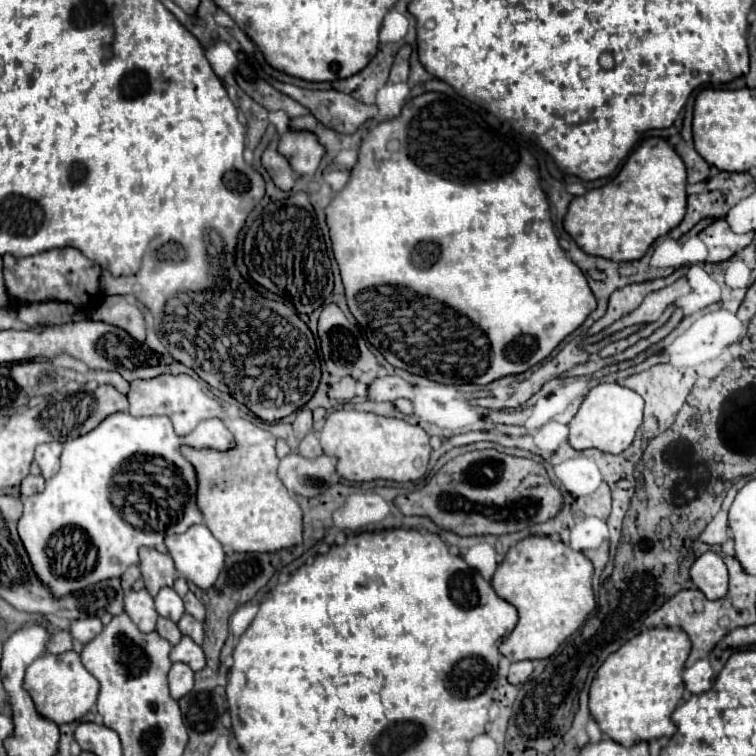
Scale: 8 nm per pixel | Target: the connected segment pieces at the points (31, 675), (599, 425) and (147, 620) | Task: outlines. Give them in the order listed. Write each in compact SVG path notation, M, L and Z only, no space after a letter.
M70 650L70 652L62 652L62 654L46 652L38 660L34 660L26 670L24 690L36 702L36 710L38 710L40 716L62 726L62 724L80 720L82 716L86 716L92 710L92 706L96 704L96 698L98 698L100 684L82 666L80 656Z
M598 384L586 394L576 416L570 420L568 442L574 450L598 448L608 454L620 454L632 444L634 434L642 424L642 410L644 400L634 390L620 384Z
M148 590L140 592L128 592L124 596L124 612L132 618L132 622L142 630L142 632L154 632L156 628L156 610L154 610L154 600L148 594Z

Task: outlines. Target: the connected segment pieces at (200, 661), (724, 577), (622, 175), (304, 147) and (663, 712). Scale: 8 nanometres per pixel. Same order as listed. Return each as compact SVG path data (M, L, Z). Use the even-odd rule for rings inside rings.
M182 636L182 640L176 646L172 646L170 660L172 662L184 662L194 672L198 672L198 670L202 670L206 666L206 658L204 658L202 648L198 644L194 644L192 638L188 638L188 636Z
M704 552L690 568L692 582L704 592L708 600L720 600L728 592L728 570L720 554Z
M648 138L628 156L612 182L570 202L564 230L586 254L614 262L632 262L640 260L656 238L674 230L684 214L686 166L664 138Z
M288 130L280 136L278 152L288 160L298 176L312 176L318 170L324 148L312 132Z
M654 628L634 636L604 660L590 684L590 714L610 740L622 746L634 746L636 742L648 742L664 736L670 738L676 732L676 726L670 716L684 694L682 670L690 648L692 646L686 632L676 628Z

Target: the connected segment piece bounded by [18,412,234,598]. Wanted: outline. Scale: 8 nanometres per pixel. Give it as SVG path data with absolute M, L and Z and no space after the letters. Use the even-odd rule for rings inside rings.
M120 412L100 422L92 434L68 438L60 444L62 454L58 474L46 480L46 488L40 494L22 500L24 514L18 522L18 534L32 560L34 572L56 598L100 580L120 578L128 566L140 562L140 546L166 552L164 536L168 528L172 528L172 532L184 532L190 526L200 524L204 518L196 506L196 474L178 448L180 444L188 444L194 448L228 450L234 446L234 438L218 418L200 422L188 436L176 436L168 416L134 418L128 412Z

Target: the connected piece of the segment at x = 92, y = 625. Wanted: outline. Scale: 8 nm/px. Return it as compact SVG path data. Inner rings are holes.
M82 618L82 620L74 620L72 622L72 636L82 642L88 644L92 638L96 638L102 630L102 622L100 618Z

